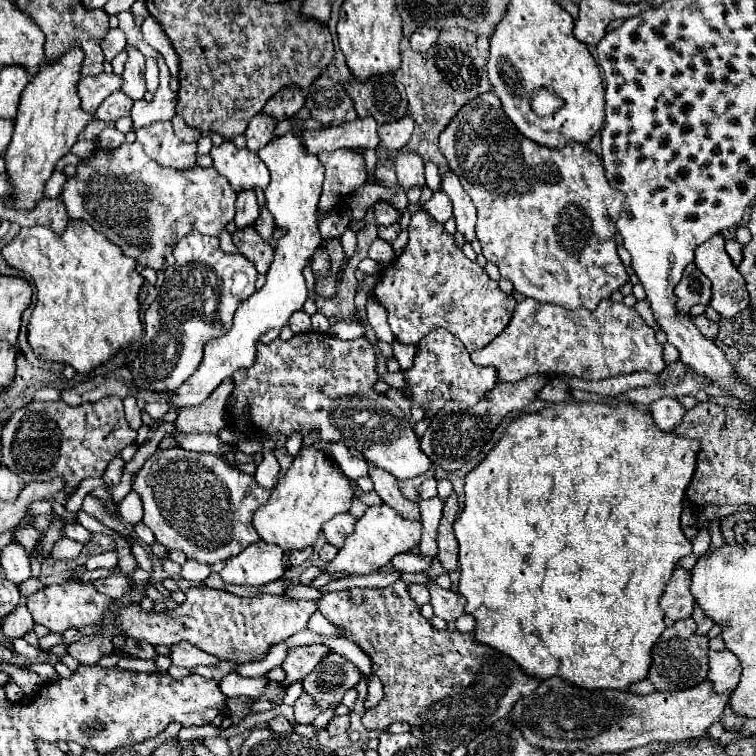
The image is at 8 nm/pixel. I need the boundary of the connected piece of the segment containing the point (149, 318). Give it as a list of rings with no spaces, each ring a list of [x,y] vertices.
[[[188,234],[188,238],[182,238],[176,244],[174,258],[176,258],[176,264],[164,272],[164,284],[160,288],[156,302],[150,304],[150,308],[146,310],[146,316],[144,316],[146,330],[140,340],[142,346],[136,348],[138,354],[132,360],[132,370],[130,370],[134,384],[138,388],[152,390],[152,392],[176,390],[176,386],[180,386],[192,374],[192,370],[196,370],[196,366],[200,364],[206,342],[212,338],[220,338],[222,334],[230,330],[236,308],[240,306],[240,302],[244,302],[244,298],[254,294],[256,290],[254,288],[254,282],[258,276],[256,268],[242,254],[224,254],[220,250],[218,238]]]

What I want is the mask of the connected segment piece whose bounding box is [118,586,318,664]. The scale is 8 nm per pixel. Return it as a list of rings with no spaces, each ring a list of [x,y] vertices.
[[[206,586],[190,588],[186,592],[184,604],[168,612],[144,612],[140,606],[126,606],[120,610],[118,624],[126,636],[140,638],[152,646],[166,644],[174,646],[178,642],[190,642],[202,652],[216,656],[218,660],[228,660],[236,664],[258,662],[268,654],[272,644],[284,642],[292,634],[306,630],[310,616],[318,610],[316,600],[288,600],[284,596],[256,596],[240,598],[226,590],[214,590]]]

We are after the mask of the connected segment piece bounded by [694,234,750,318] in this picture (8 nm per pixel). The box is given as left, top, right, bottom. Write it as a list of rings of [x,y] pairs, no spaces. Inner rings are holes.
[[[712,236],[696,248],[696,266],[712,282],[712,302],[710,306],[720,314],[720,318],[734,318],[740,310],[748,308],[750,296],[746,282],[738,268],[732,264],[724,250],[724,236]]]

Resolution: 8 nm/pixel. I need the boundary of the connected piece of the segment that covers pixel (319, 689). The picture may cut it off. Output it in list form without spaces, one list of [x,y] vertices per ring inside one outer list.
[[[328,652],[312,674],[308,674],[302,682],[302,690],[314,696],[318,708],[324,712],[330,706],[338,706],[344,698],[346,690],[354,688],[360,682],[360,670],[348,662],[344,656]]]

